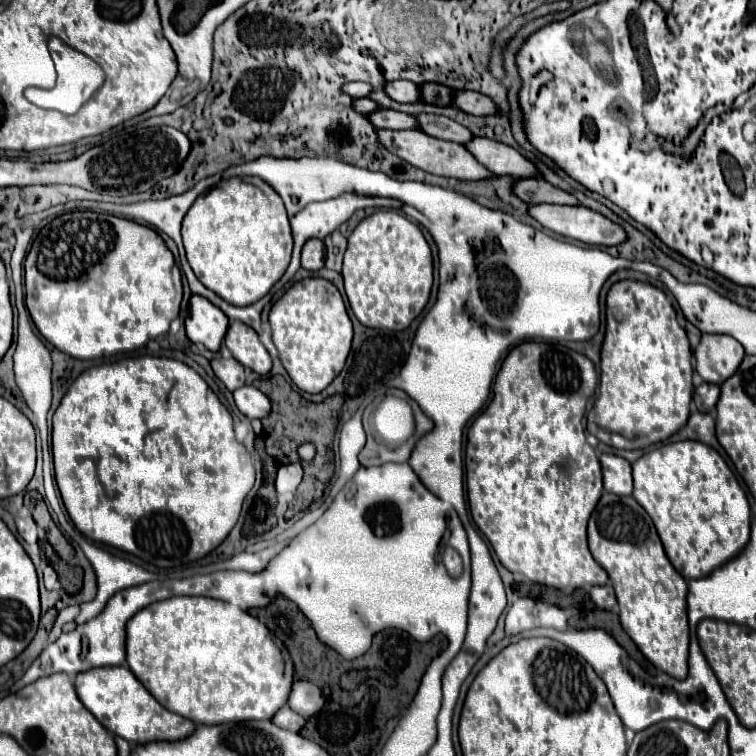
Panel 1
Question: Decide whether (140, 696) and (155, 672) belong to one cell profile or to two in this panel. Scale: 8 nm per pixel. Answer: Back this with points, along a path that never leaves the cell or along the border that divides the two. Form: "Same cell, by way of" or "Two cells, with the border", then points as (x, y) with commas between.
Two cells, with the border (126, 665), (139, 679), (139, 682), (157, 699), (159, 704), (162, 704), (167, 710), (175, 712), (175, 714), (193, 720), (198, 725)

